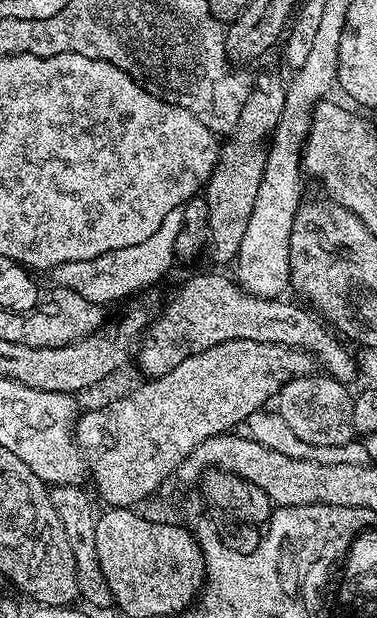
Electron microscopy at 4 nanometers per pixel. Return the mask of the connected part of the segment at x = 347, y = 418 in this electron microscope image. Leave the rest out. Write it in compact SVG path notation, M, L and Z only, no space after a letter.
M308 375L306 377L295 377L289 383L281 387L277 394L277 412L281 419L301 439L316 450L321 447L337 447L338 445L350 445L356 436L355 424L353 423L353 400L352 390L343 385L330 375L315 377Z

